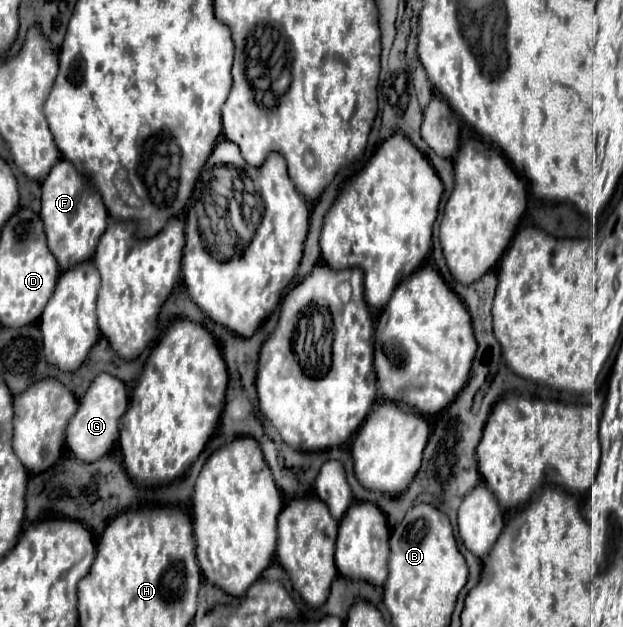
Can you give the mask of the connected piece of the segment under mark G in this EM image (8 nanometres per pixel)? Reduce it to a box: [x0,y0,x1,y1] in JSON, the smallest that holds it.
[66,373,128,461]

